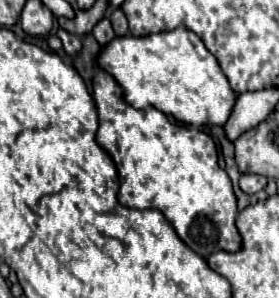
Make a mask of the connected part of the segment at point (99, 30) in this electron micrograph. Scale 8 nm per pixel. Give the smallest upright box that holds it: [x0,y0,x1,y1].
[93,17,115,45]

